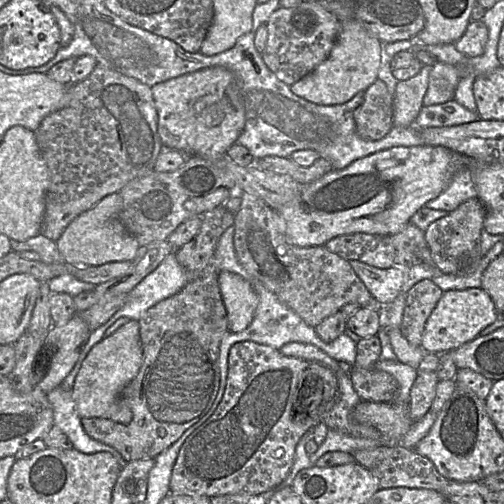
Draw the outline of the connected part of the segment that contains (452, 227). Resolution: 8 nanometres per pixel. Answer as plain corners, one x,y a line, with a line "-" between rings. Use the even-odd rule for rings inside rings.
472,198
428,226
424,232
425,241
435,266
443,274
465,276
475,269
481,258
481,234
485,216
483,203
478,198

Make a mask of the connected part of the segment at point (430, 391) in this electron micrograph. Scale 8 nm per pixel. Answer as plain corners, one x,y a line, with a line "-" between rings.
419,372
409,393
409,414
418,422
431,408
439,379
435,372

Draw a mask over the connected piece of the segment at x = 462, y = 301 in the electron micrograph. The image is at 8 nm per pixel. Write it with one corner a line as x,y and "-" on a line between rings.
482,288
444,291
426,321
421,347
428,354
449,353
475,339
484,328
500,317
491,297

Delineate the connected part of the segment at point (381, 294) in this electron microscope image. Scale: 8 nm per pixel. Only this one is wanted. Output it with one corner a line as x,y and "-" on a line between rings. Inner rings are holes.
350,260
349,263
372,297
380,305
392,302
399,294
406,294
416,283
426,279
426,276
419,270
419,264
413,266
394,264
390,268
381,269
358,260

